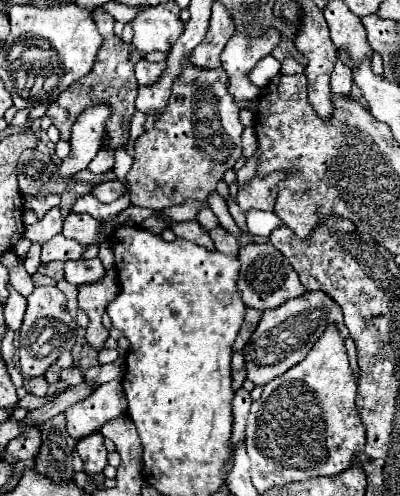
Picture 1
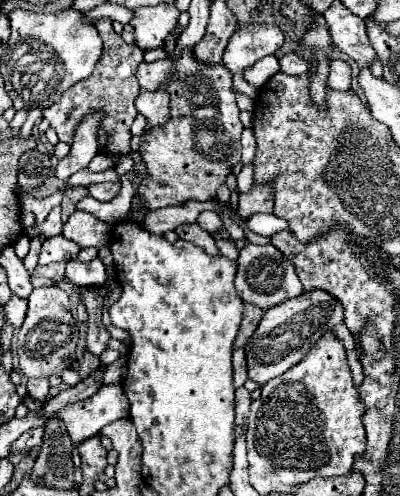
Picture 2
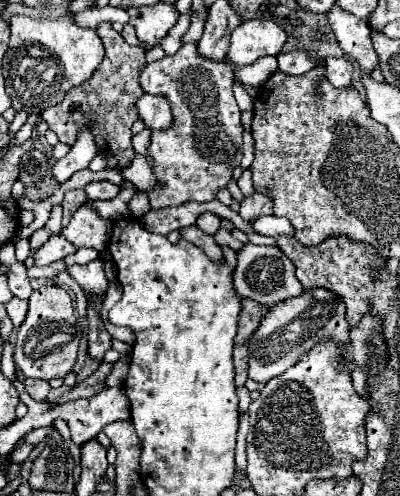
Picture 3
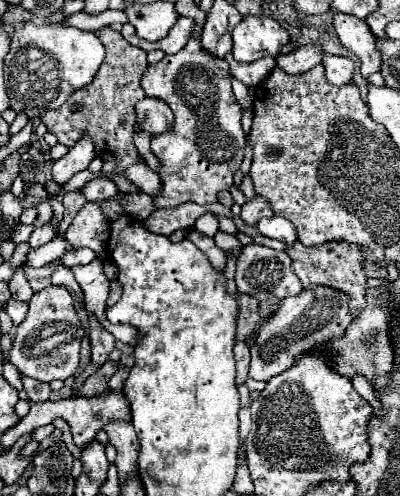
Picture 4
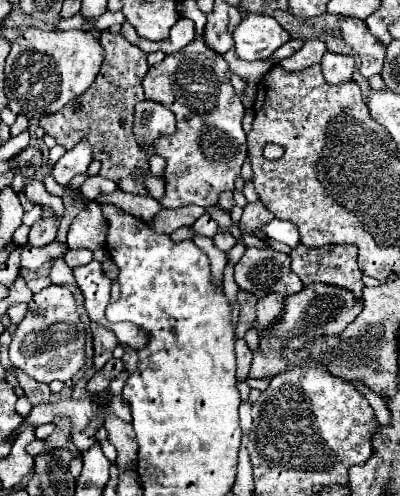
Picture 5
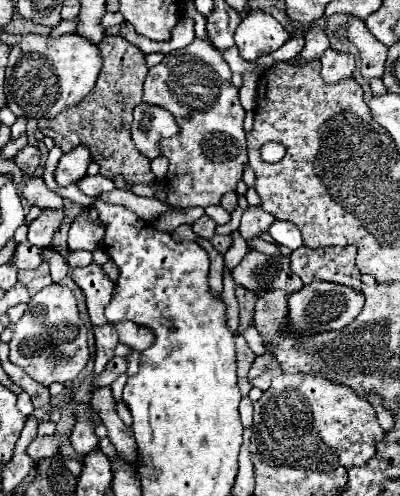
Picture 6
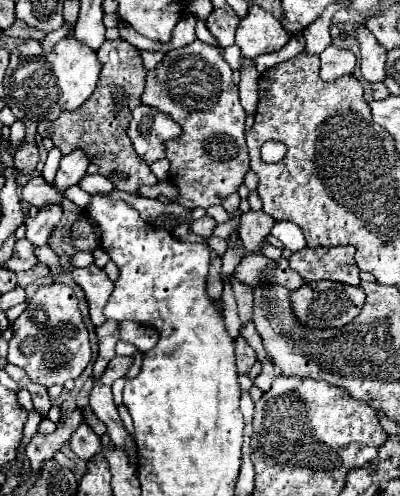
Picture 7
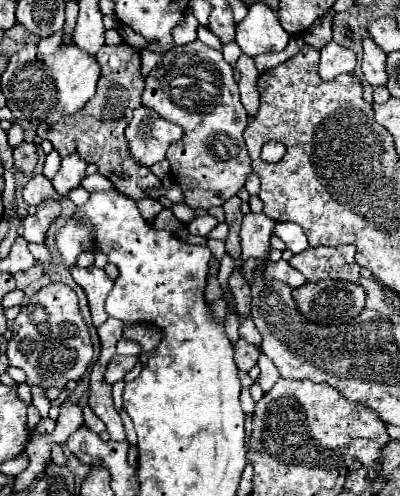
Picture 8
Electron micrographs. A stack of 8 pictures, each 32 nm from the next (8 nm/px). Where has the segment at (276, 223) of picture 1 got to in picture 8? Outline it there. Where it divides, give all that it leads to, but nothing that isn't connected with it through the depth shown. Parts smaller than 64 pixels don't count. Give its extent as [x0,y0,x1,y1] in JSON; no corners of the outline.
[274,222,308,254]

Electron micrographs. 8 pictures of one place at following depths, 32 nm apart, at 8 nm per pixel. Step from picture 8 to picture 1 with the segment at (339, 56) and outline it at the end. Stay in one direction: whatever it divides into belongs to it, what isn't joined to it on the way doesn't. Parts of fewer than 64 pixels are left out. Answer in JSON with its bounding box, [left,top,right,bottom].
[330,60,352,94]

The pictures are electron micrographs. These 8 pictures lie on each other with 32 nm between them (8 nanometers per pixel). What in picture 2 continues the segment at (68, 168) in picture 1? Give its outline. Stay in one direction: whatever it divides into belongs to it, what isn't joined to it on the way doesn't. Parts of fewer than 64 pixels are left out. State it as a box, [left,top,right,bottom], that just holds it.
[54,112,104,182]

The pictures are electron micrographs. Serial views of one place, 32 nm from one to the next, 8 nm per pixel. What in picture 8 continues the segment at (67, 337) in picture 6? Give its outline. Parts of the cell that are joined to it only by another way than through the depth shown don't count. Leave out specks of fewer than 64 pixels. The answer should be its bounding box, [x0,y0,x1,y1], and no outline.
[6,282,94,390]

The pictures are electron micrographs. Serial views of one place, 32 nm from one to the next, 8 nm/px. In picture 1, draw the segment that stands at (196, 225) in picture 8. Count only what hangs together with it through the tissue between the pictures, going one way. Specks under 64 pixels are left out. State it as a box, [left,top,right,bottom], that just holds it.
[196,208,220,230]

